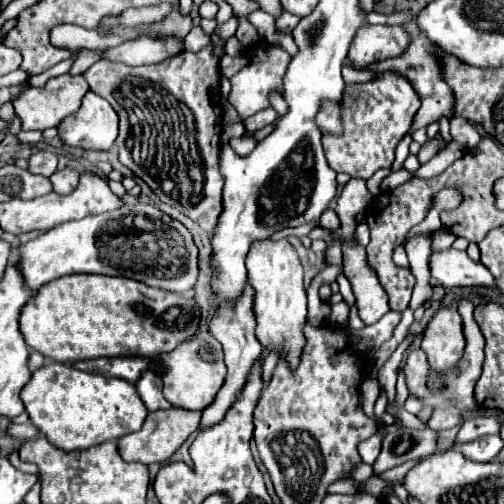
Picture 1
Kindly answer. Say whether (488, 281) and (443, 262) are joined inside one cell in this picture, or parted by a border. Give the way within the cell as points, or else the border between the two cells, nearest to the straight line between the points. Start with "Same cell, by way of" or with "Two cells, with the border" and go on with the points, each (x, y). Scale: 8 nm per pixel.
Same cell, by way of (467, 270)

